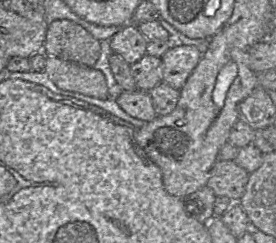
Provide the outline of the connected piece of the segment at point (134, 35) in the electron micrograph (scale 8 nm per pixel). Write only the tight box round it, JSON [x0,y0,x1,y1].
[109,24,148,65]

